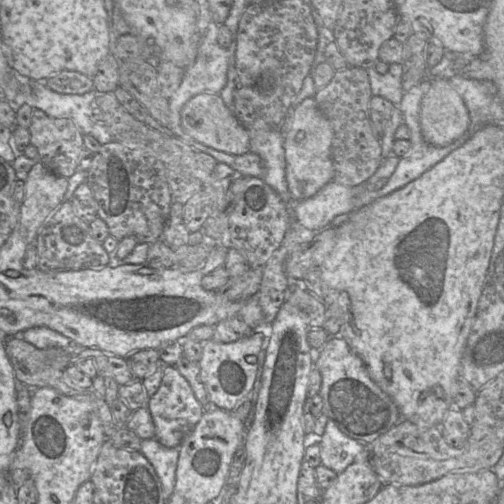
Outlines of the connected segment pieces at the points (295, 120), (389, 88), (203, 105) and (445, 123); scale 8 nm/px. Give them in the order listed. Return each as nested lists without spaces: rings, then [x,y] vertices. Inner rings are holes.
[[[308,97],[295,108],[289,109],[289,129],[283,135],[286,181],[291,199],[295,203],[314,196],[332,181],[334,174],[331,158],[333,127],[318,109],[315,99]]]
[[[389,64],[389,69],[385,74],[379,74],[374,66],[366,70],[369,76],[372,95],[385,98],[395,106],[399,106],[404,95],[401,85],[404,72],[403,64]]]
[[[199,94],[192,97],[181,110],[181,124],[185,133],[207,147],[232,155],[250,152],[248,131],[227,108],[219,94]]]
[[[436,77],[431,79],[430,89],[421,101],[420,126],[423,139],[428,144],[437,147],[453,143],[468,131],[470,126],[468,109],[447,78]]]

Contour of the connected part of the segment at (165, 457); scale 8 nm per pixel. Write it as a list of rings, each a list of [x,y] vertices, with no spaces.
[[[150,438],[141,440],[140,451],[155,469],[167,502],[175,486],[176,468],[180,452],[179,447],[168,448],[160,444],[157,439]]]

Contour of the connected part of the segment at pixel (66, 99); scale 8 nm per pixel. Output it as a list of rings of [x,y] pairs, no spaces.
[[[31,81],[30,93],[18,93],[14,99],[15,108],[28,104],[53,118],[70,118],[81,132],[93,136],[101,145],[114,142],[104,122],[93,119],[92,106],[98,93],[94,89],[85,94],[61,94],[44,83]]]

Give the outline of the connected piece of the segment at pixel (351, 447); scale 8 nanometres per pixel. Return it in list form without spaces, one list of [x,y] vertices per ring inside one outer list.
[[[328,419],[320,446],[321,465],[336,474],[353,463],[356,456],[366,450],[366,445],[343,434],[334,421]]]

